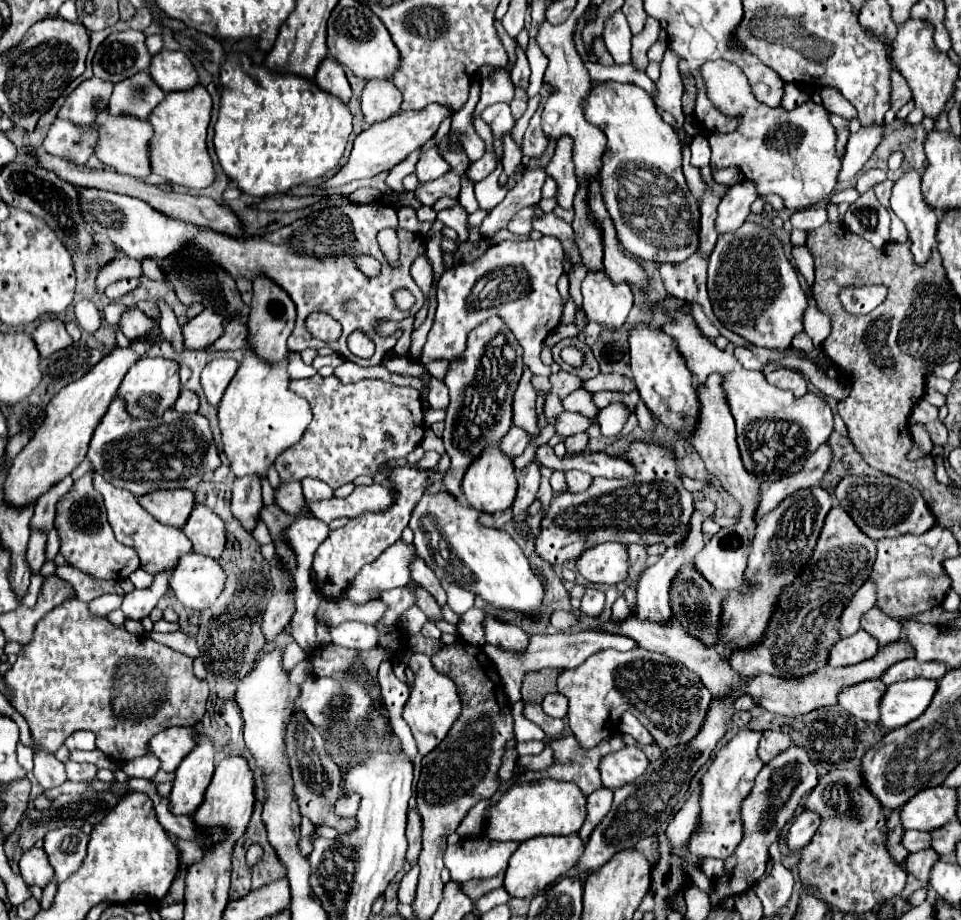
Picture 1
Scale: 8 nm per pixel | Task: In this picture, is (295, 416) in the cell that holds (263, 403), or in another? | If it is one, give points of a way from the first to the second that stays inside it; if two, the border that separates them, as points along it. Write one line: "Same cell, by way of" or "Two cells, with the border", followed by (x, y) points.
Same cell, by way of (279, 409)

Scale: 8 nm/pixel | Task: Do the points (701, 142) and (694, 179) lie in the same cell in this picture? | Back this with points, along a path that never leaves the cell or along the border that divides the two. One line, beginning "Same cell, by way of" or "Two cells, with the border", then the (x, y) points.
Two cells, with the border (688, 147), (691, 151), (690, 163), (700, 170)

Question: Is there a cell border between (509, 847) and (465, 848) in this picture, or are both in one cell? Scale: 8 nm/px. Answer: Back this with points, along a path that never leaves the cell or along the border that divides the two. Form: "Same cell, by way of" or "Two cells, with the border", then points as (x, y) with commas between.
Same cell, by way of (493, 855)

